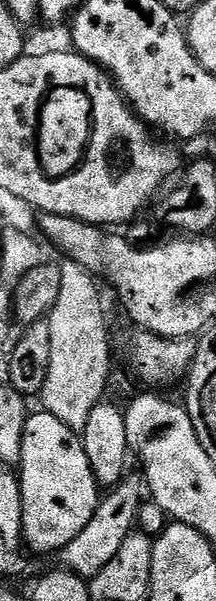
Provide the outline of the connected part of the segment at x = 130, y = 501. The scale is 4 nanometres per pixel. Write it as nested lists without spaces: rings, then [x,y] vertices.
[[[123,478],[117,487],[109,492],[110,495],[99,502],[96,513],[88,525],[78,536],[69,543],[68,546],[61,548],[61,566],[65,570],[73,571],[74,574],[84,580],[91,580],[97,577],[102,569],[116,556],[120,550],[120,545],[124,544],[124,539],[135,530],[134,522],[138,519],[138,510],[142,507],[142,495],[144,499],[144,483],[141,478]]]

